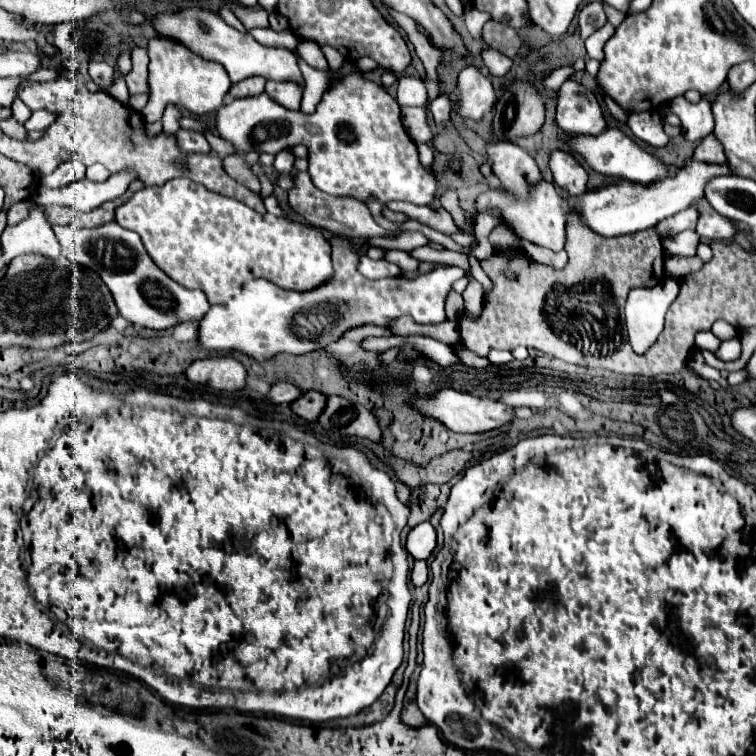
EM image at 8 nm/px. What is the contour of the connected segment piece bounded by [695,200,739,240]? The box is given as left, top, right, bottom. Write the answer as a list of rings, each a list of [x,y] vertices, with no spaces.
[[[701,200],[695,208],[701,208],[701,220],[697,222],[697,234],[707,240],[733,240],[733,236],[739,232],[737,224],[733,220],[725,220],[725,216],[713,212],[707,200]]]

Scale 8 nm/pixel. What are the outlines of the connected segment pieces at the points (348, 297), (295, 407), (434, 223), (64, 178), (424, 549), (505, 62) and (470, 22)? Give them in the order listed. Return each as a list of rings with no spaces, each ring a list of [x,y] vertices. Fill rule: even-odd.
[[[333,236],[329,240],[333,254],[333,278],[313,288],[309,292],[295,292],[275,286],[269,280],[255,280],[245,286],[245,290],[209,308],[201,320],[201,346],[209,350],[241,350],[255,360],[263,362],[279,352],[307,354],[325,348],[327,344],[339,340],[347,330],[375,324],[387,328],[401,316],[411,316],[417,324],[441,324],[445,316],[445,298],[451,284],[465,276],[459,266],[437,266],[429,274],[417,278],[397,276],[369,280],[359,270],[359,254],[349,238]]]
[[[309,390],[305,392],[301,398],[297,398],[293,404],[291,404],[291,410],[301,416],[303,420],[307,422],[313,422],[317,420],[323,410],[325,410],[325,402],[327,402],[327,396],[321,394],[321,392],[315,392],[315,390]]]
[[[389,202],[387,204],[389,210],[393,212],[403,212],[409,220],[417,220],[433,230],[439,230],[443,234],[453,234],[457,232],[457,226],[451,218],[449,212],[445,210],[433,210],[433,208],[425,208],[425,206],[415,206],[415,204],[409,204],[409,202]]]
[[[69,160],[69,162],[63,162],[53,174],[45,176],[41,182],[49,188],[61,188],[61,186],[69,186],[81,178],[85,178],[85,166],[81,162]]]
[[[431,522],[415,526],[407,536],[407,550],[415,560],[425,560],[437,546],[437,532]]]
[[[485,48],[481,52],[481,58],[483,58],[483,64],[485,68],[493,74],[493,76],[505,76],[507,70],[511,68],[511,62],[505,54],[501,54],[499,50],[493,50],[493,48]]]
[[[467,6],[465,7],[464,10],[464,19],[465,23],[467,25],[467,28],[470,32],[470,34],[476,38],[476,39],[481,39],[481,30],[486,23],[486,21],[491,19],[491,16],[486,13],[479,13],[482,11],[479,11],[478,9],[472,7],[472,6]]]

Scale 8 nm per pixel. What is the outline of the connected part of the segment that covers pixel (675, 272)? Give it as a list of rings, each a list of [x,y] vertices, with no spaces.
[[[669,256],[665,260],[665,272],[667,272],[667,276],[671,276],[675,280],[681,280],[683,276],[700,270],[703,264],[703,261],[698,256]]]

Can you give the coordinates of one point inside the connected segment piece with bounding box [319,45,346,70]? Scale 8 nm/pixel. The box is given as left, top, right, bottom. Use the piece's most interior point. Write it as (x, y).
(335, 60)

